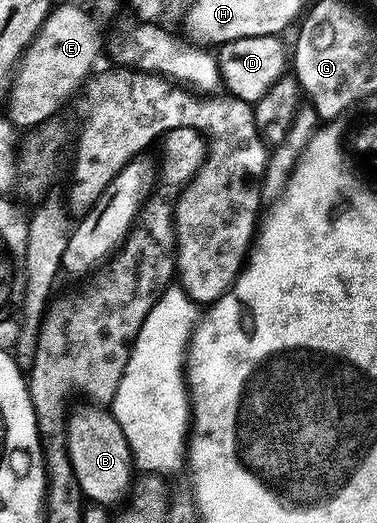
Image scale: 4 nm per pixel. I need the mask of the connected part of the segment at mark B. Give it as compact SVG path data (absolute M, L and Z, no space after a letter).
M111 411L71 417L68 423L68 457L80 491L91 503L93 500L93 505L116 504L124 495L129 495L134 479L132 451L126 442L126 434L122 434L122 426L118 426Z

